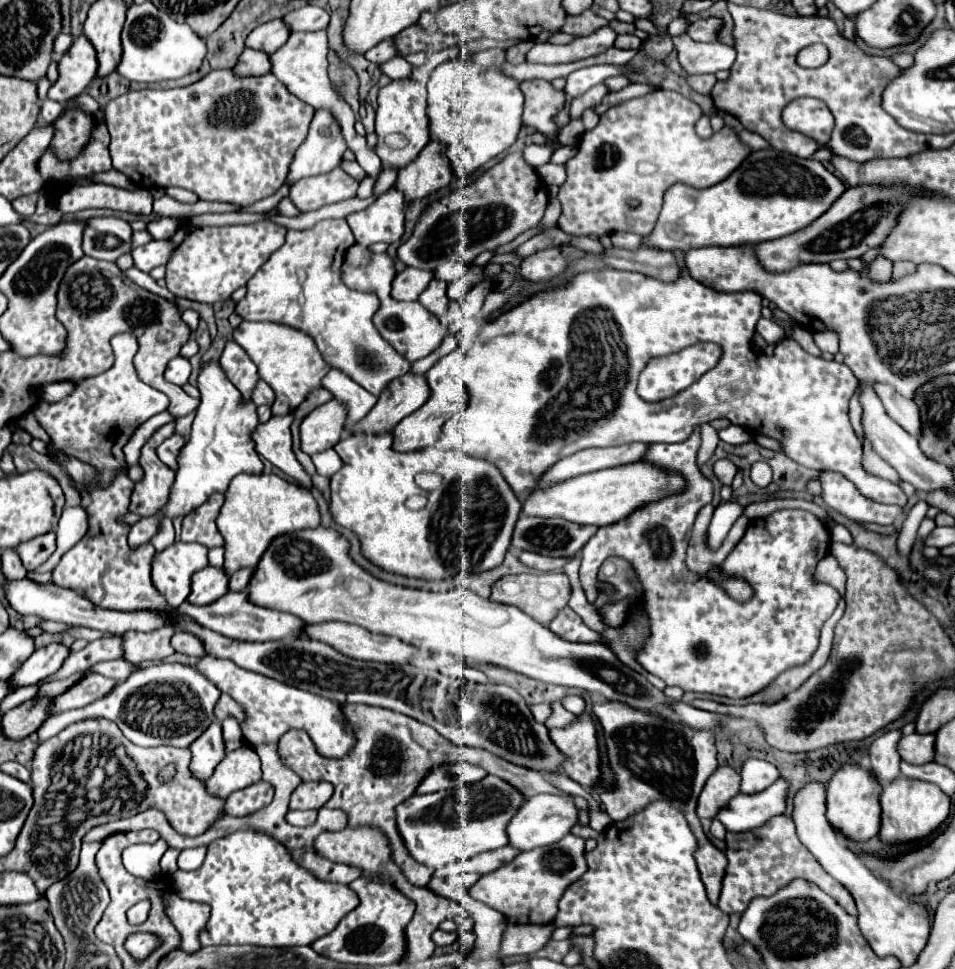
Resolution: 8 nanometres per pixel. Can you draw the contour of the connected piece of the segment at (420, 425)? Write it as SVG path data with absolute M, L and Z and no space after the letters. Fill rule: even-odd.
M441 379L439 383L431 385L431 393L429 399L425 401L425 405L421 405L417 411L413 411L409 417L401 419L395 427L393 427L393 451L399 453L407 453L407 451L417 451L417 449L425 449L429 445L433 445L439 439L441 433L441 425L455 413L459 413L467 403L467 393L463 389L463 385L459 381L453 379Z

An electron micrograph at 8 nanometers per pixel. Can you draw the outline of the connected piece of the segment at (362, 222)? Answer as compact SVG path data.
M393 187L387 193L379 195L371 207L345 217L345 221L353 229L355 241L365 247L377 241L393 243L401 239L403 219L405 197L401 197L401 193L397 193L397 189Z

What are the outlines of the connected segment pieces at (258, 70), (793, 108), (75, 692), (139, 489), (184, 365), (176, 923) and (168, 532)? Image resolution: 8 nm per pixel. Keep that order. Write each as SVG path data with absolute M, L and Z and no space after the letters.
M245 49L237 61L237 65L233 67L235 77L261 77L265 73L269 73L271 63L269 63L269 55L263 51L253 51L253 49Z
M803 97L791 101L783 109L783 123L791 131L799 131L811 139L815 139L821 147L827 149L831 131L834 127L834 117L829 113L829 107L823 101L813 97Z
M87 673L75 685L71 685L65 693L51 699L53 701L51 713L55 715L55 713L61 713L61 711L85 707L85 705L105 697L115 685L117 685L117 681L107 679L101 673Z
M163 425L143 445L141 457L139 457L143 477L141 481L135 483L131 505L129 505L131 513L137 513L141 517L151 517L161 507L167 505L169 491L175 481L175 473L159 461L159 457L155 455L155 449L171 435L175 435L175 425Z
M175 357L175 361L170 361L164 372L164 377L167 381L183 386L188 383L192 371L191 364L185 357Z
M175 893L161 895L161 901L163 901L167 917L171 919L173 927L181 935L181 945L185 947L185 951L189 951L189 953L197 951L201 947L197 935L209 919L209 905L185 901L185 899L177 897Z
M163 517L161 521L161 529L157 533L157 537L153 537L153 547L157 547L157 551L161 549L167 549L175 539L175 533L173 533L173 523L169 521L169 517Z

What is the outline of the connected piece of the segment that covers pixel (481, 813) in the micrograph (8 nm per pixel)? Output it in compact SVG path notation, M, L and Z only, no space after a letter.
M487 775L483 781L457 789L437 791L431 795L413 795L397 805L397 829L409 855L427 867L443 867L455 861L471 859L481 851L507 845L505 827L523 803L523 795L507 781Z

